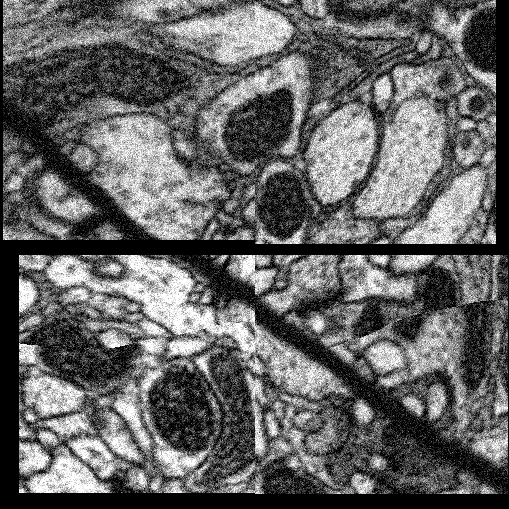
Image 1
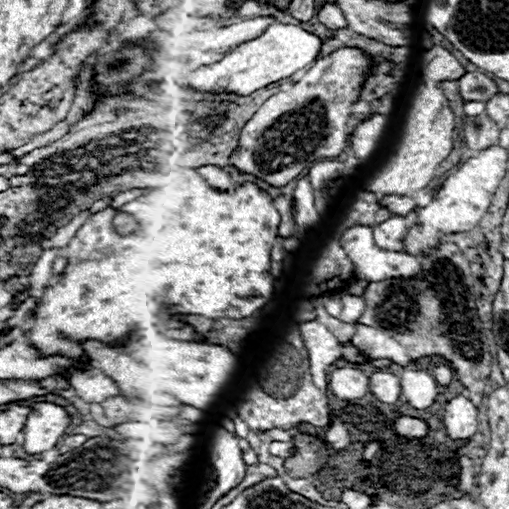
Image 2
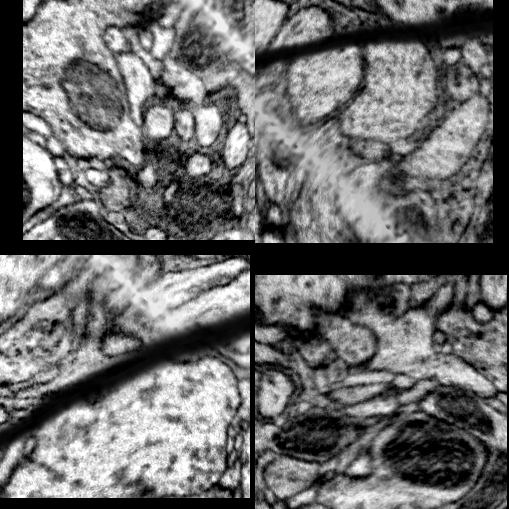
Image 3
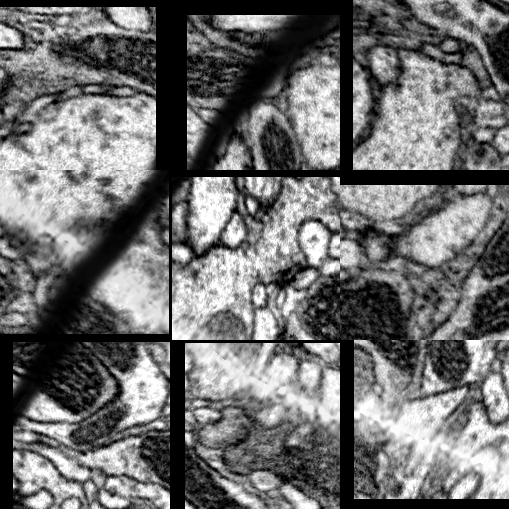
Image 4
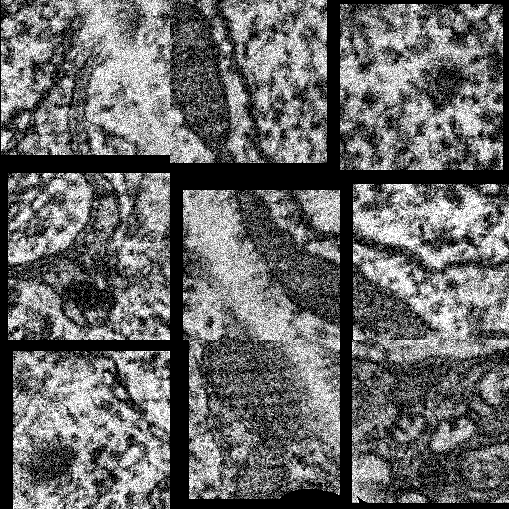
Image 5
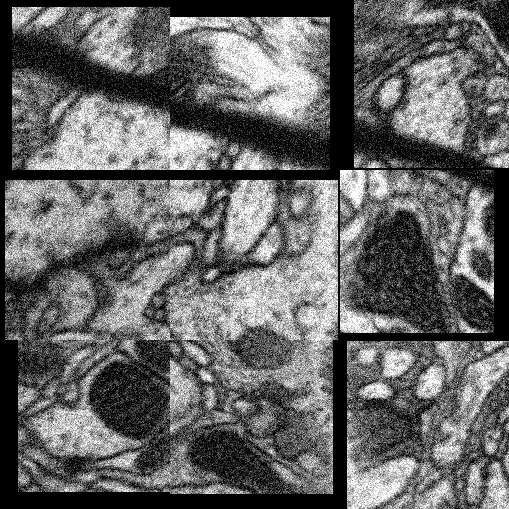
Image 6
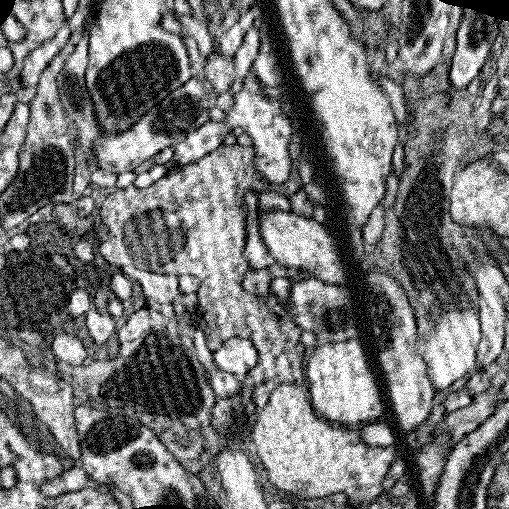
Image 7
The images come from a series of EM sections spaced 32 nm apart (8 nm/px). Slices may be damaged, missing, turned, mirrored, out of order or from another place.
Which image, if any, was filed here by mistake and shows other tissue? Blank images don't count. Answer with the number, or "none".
5

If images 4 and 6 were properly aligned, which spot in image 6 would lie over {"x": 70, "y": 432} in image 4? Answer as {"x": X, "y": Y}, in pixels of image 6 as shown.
{"x": 134, "y": 458}

